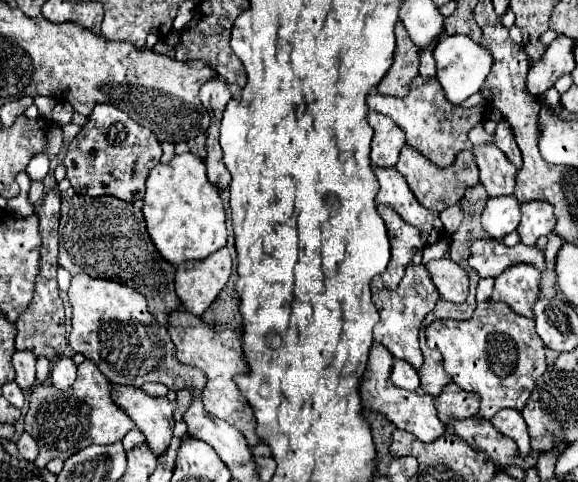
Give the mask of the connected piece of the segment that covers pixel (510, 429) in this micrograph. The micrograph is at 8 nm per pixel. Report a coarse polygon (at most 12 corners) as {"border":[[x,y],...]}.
{"border":[[503,410],[491,424],[515,440],[517,454],[531,452],[527,424],[519,410]]}

